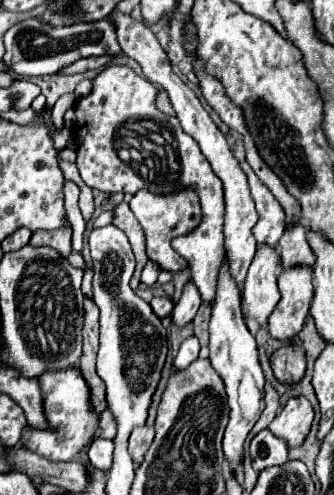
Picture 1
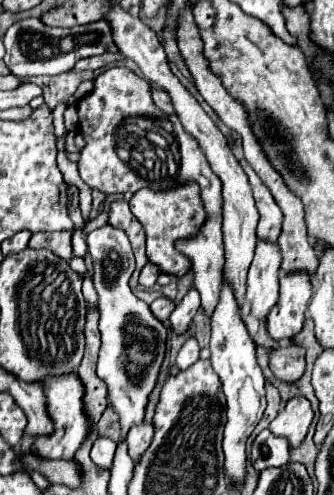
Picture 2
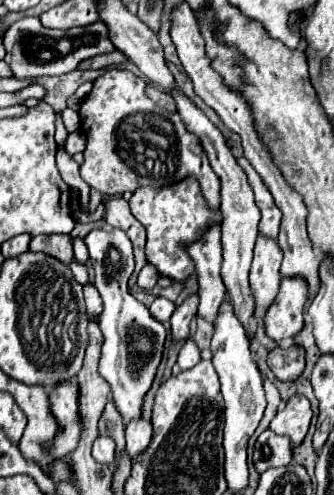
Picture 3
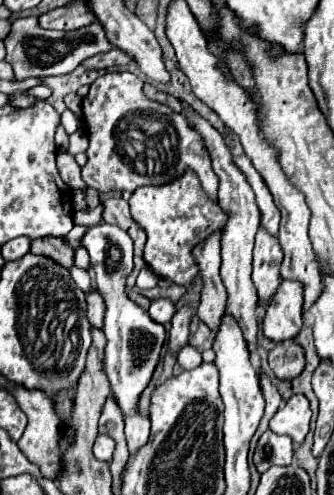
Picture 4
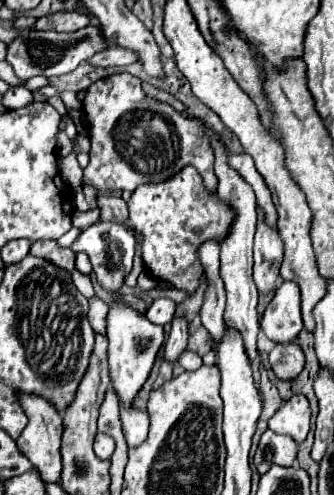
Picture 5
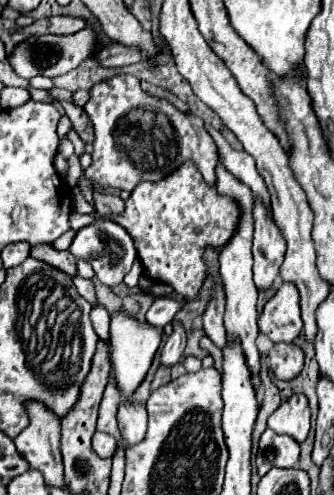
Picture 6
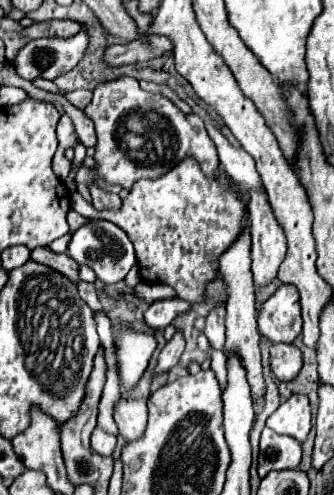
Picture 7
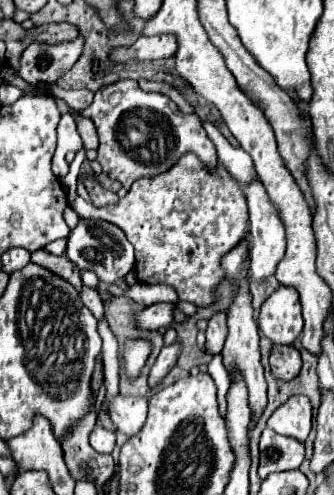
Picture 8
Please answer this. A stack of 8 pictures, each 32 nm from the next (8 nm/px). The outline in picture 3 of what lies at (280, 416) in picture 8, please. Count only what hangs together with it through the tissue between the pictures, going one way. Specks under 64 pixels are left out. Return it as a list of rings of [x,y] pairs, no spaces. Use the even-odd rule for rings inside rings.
[[[292,396],[270,422],[270,430],[282,436],[288,436],[294,446],[300,446],[304,436],[308,434],[310,420],[312,420],[312,410],[310,410],[308,398]]]

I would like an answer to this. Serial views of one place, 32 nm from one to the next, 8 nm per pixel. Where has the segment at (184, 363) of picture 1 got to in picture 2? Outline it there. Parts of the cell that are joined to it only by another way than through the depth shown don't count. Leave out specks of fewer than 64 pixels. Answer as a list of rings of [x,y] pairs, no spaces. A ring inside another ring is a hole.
[[[194,338],[186,340],[186,342],[184,342],[184,346],[182,346],[182,348],[180,348],[180,352],[178,352],[176,366],[178,366],[180,370],[186,370],[188,366],[192,366],[192,364],[198,360],[198,352],[200,352],[198,342],[196,342]]]

